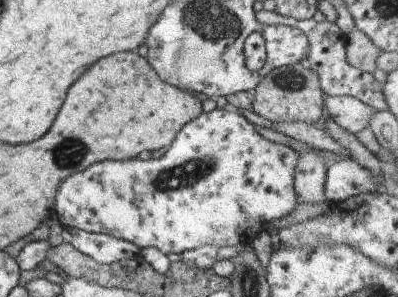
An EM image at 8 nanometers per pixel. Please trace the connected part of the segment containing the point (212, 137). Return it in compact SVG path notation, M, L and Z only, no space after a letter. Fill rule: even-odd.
M216 107L183 125L169 150L158 159L105 160L64 179L55 196L53 217L63 226L107 234L133 242L141 249L154 247L165 255L182 254L207 244L216 248L251 245L271 221L293 211L297 203L294 179L299 158L293 148L263 138L240 110Z

